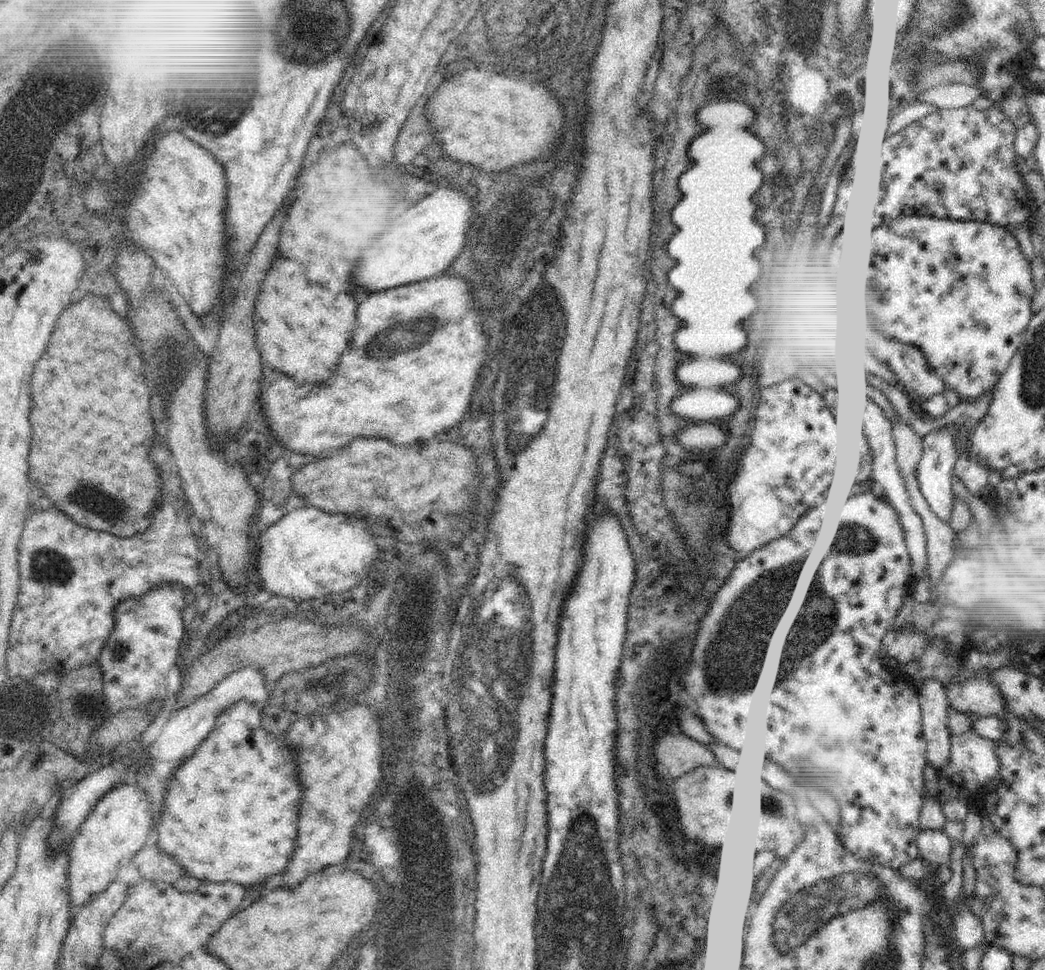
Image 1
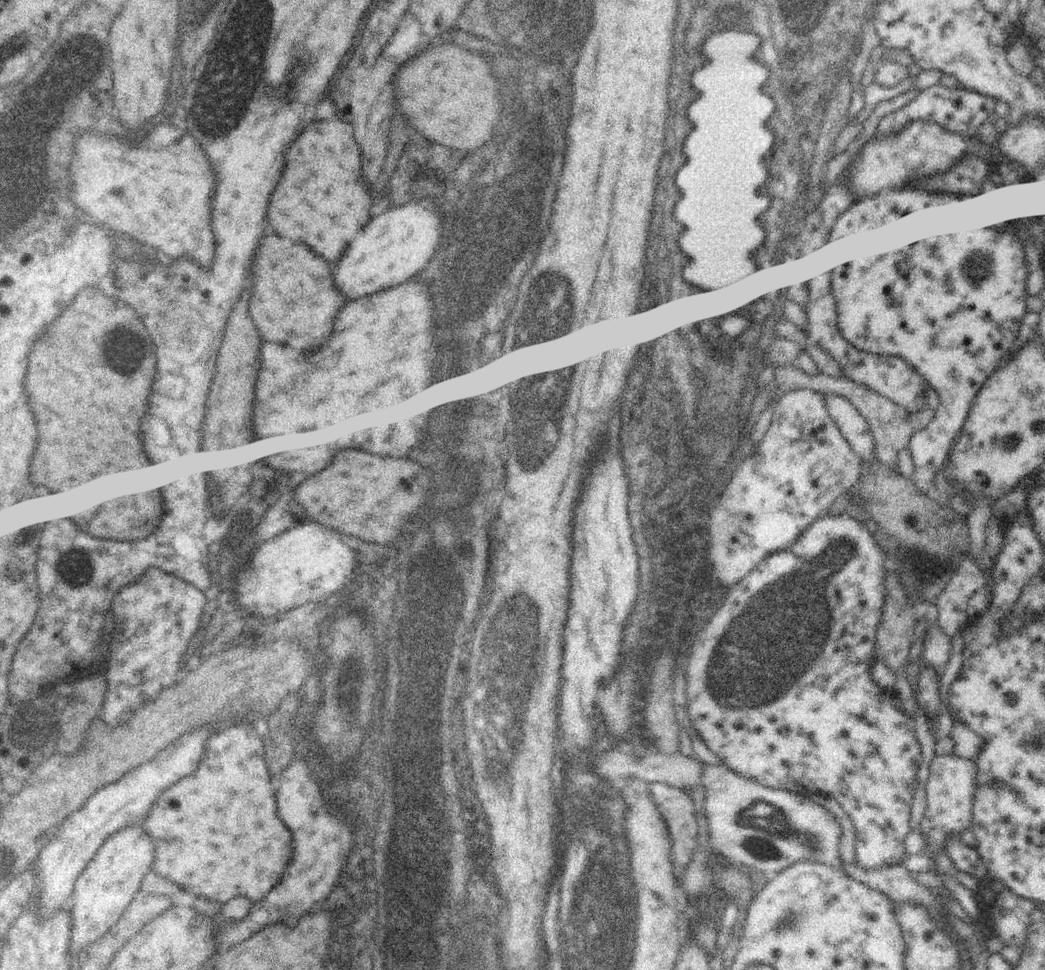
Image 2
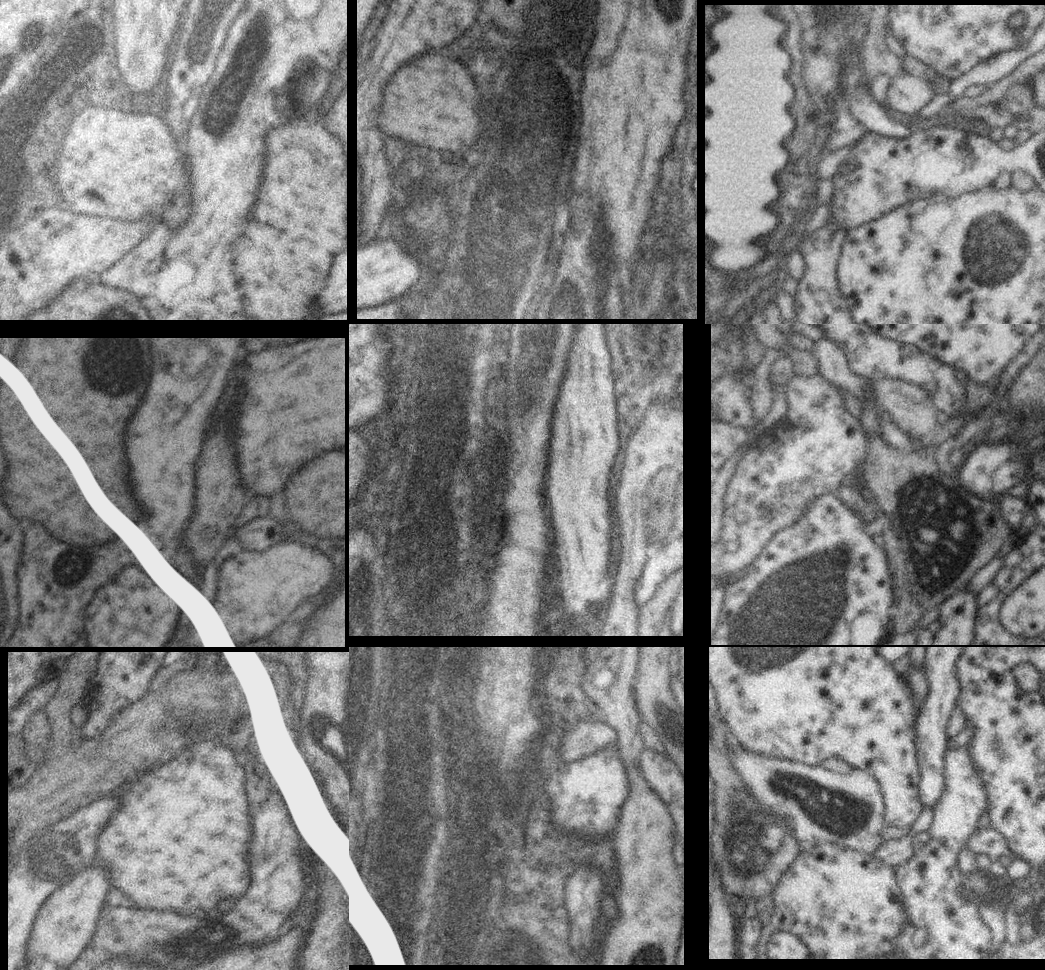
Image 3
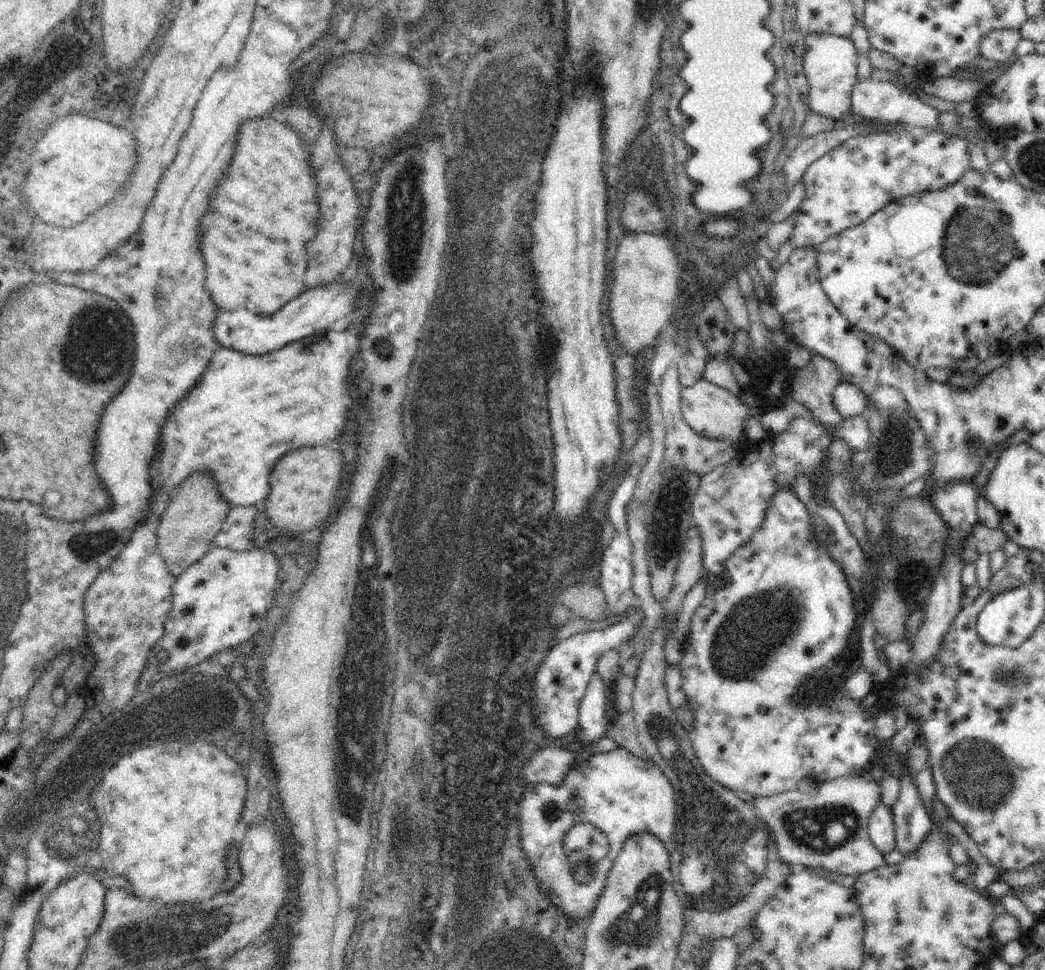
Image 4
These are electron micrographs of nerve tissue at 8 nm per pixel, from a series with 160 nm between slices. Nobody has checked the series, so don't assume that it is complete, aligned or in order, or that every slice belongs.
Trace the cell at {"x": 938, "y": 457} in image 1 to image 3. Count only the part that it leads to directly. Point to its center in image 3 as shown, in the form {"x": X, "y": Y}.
{"x": 964, "y": 282}

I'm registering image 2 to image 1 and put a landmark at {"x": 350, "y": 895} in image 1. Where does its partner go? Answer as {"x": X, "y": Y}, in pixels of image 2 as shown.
{"x": 361, "y": 913}

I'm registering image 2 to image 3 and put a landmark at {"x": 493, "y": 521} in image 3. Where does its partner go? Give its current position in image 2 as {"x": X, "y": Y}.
{"x": 498, "y": 547}

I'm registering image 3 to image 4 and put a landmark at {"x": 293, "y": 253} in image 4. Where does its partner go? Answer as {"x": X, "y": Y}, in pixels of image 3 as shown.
{"x": 301, "y": 243}

